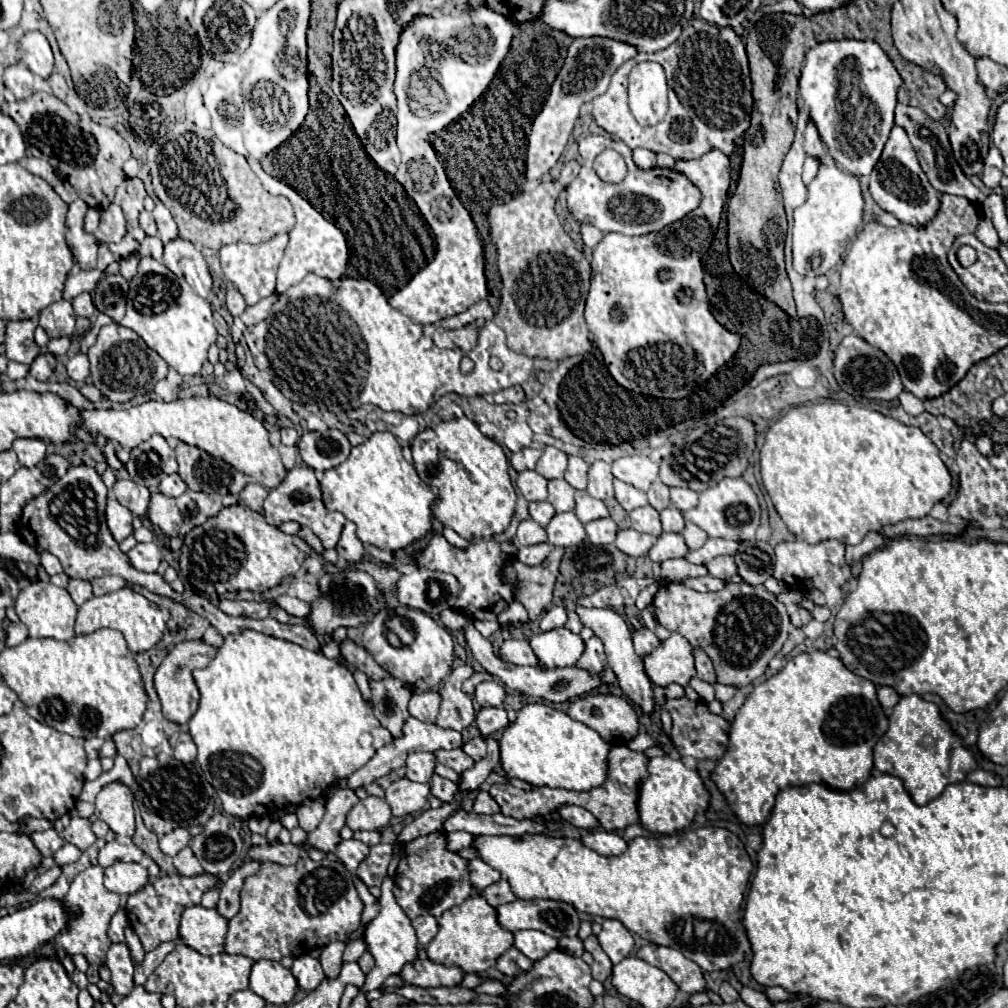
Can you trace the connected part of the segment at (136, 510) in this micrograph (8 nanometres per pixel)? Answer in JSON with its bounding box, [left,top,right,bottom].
[110,478,150,516]

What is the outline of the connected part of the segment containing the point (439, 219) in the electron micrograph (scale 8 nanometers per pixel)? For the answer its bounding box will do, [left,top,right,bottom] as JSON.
[390,6,512,324]

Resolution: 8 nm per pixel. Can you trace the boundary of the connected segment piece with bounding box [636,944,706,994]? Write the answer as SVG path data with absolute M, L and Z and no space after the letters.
M646 944L636 952L636 956L648 964L660 968L662 972L666 972L672 978L672 982L686 994L702 992L706 988L700 966L696 966L692 960L688 960L684 954L680 954L674 948Z

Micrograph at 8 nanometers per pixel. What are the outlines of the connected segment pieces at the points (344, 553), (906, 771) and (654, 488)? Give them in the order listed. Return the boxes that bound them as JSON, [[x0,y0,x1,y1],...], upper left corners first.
[[336,522,364,562],[874,694,976,806],[646,480,670,512]]

